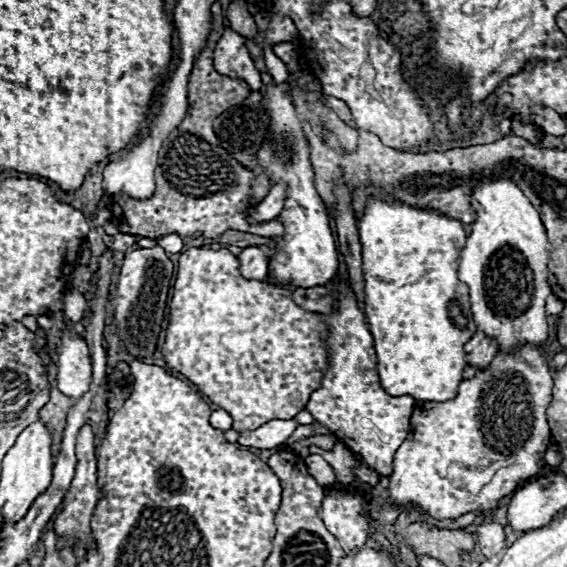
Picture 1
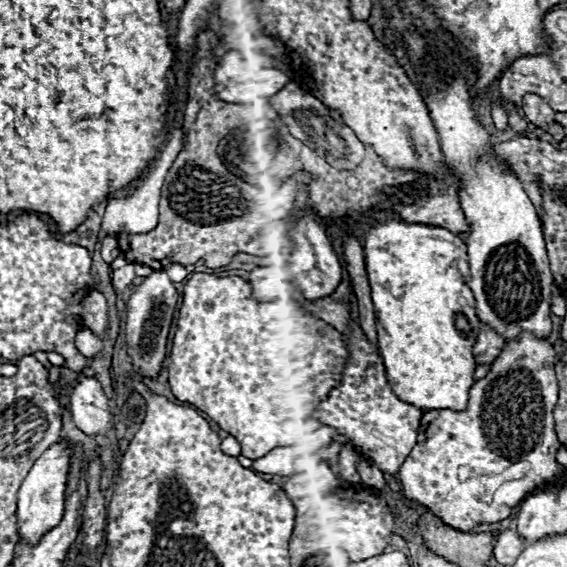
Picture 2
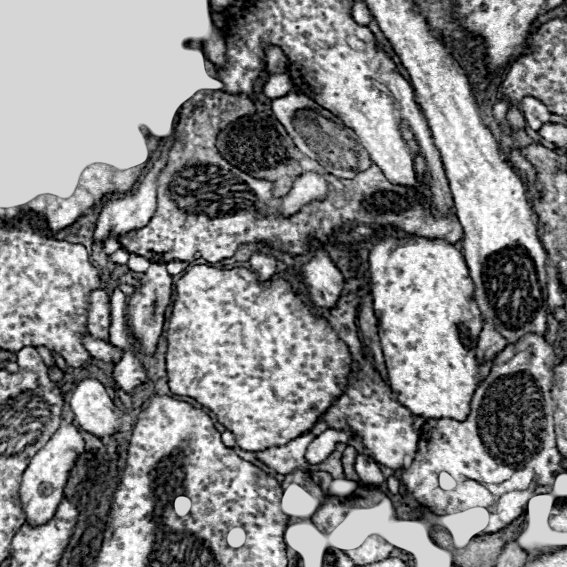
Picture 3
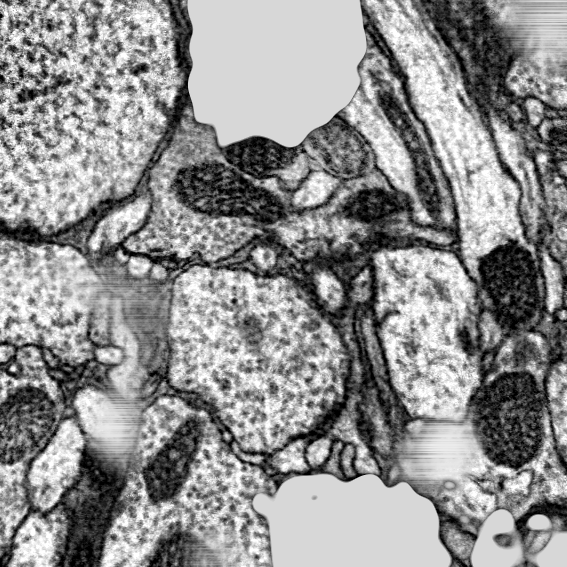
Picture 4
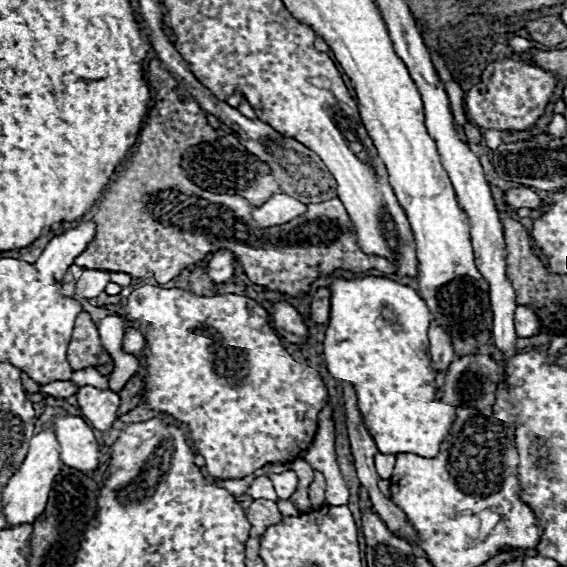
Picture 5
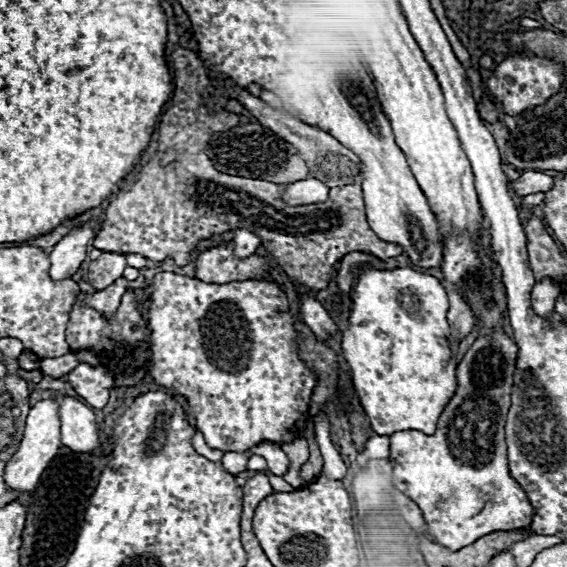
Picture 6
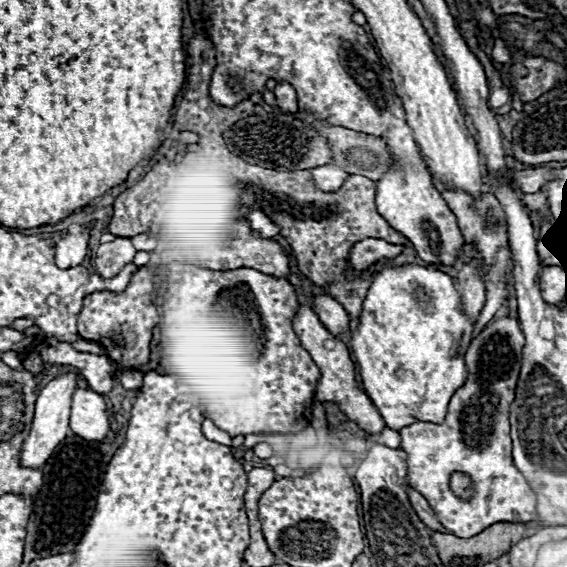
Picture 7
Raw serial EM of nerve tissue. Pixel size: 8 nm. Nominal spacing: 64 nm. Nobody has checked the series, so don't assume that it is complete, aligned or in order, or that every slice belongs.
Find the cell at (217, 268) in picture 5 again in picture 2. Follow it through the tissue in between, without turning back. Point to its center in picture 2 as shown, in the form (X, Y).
(265, 278)

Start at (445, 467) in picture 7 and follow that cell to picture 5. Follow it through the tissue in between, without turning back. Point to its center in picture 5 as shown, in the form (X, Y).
(478, 469)

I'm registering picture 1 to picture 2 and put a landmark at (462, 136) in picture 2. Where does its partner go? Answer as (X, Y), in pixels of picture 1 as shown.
(463, 130)

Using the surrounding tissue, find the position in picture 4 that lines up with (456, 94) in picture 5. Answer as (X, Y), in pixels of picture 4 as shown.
(495, 65)

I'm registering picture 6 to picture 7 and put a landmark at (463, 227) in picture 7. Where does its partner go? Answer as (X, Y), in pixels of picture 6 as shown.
(452, 235)

